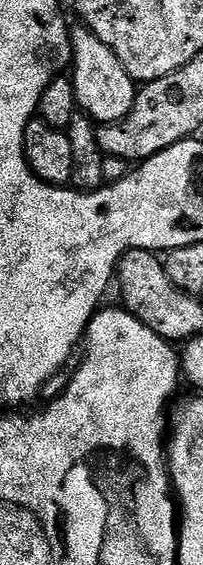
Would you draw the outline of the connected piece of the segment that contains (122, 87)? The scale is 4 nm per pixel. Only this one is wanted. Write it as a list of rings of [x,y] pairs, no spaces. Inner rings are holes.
[[[74,27],[71,35],[73,37],[71,79],[75,86],[78,109],[98,125],[122,121],[136,100],[138,85],[129,77],[127,70],[123,70],[123,62],[119,62],[119,58],[115,58],[111,49],[103,46],[99,38],[95,38],[90,28]]]

